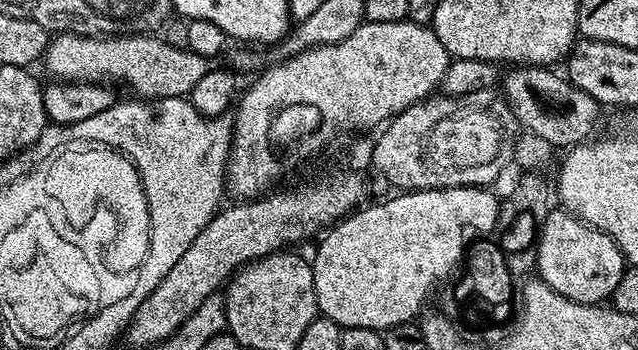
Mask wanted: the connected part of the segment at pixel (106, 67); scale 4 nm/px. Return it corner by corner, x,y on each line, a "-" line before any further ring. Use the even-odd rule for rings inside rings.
60,33
52,36
47,42
47,52
41,58
42,64
47,64
47,69
52,74
52,78
61,81
88,81
89,83
116,83
120,81
123,85
128,85
132,89
134,96
139,99
158,99
160,97
187,97
193,87
197,87
197,82
207,74
209,68
208,58
194,53
192,49
182,49
181,47
170,46
162,36
148,35
146,33
120,33
118,35
104,35
101,37
82,37
79,33

